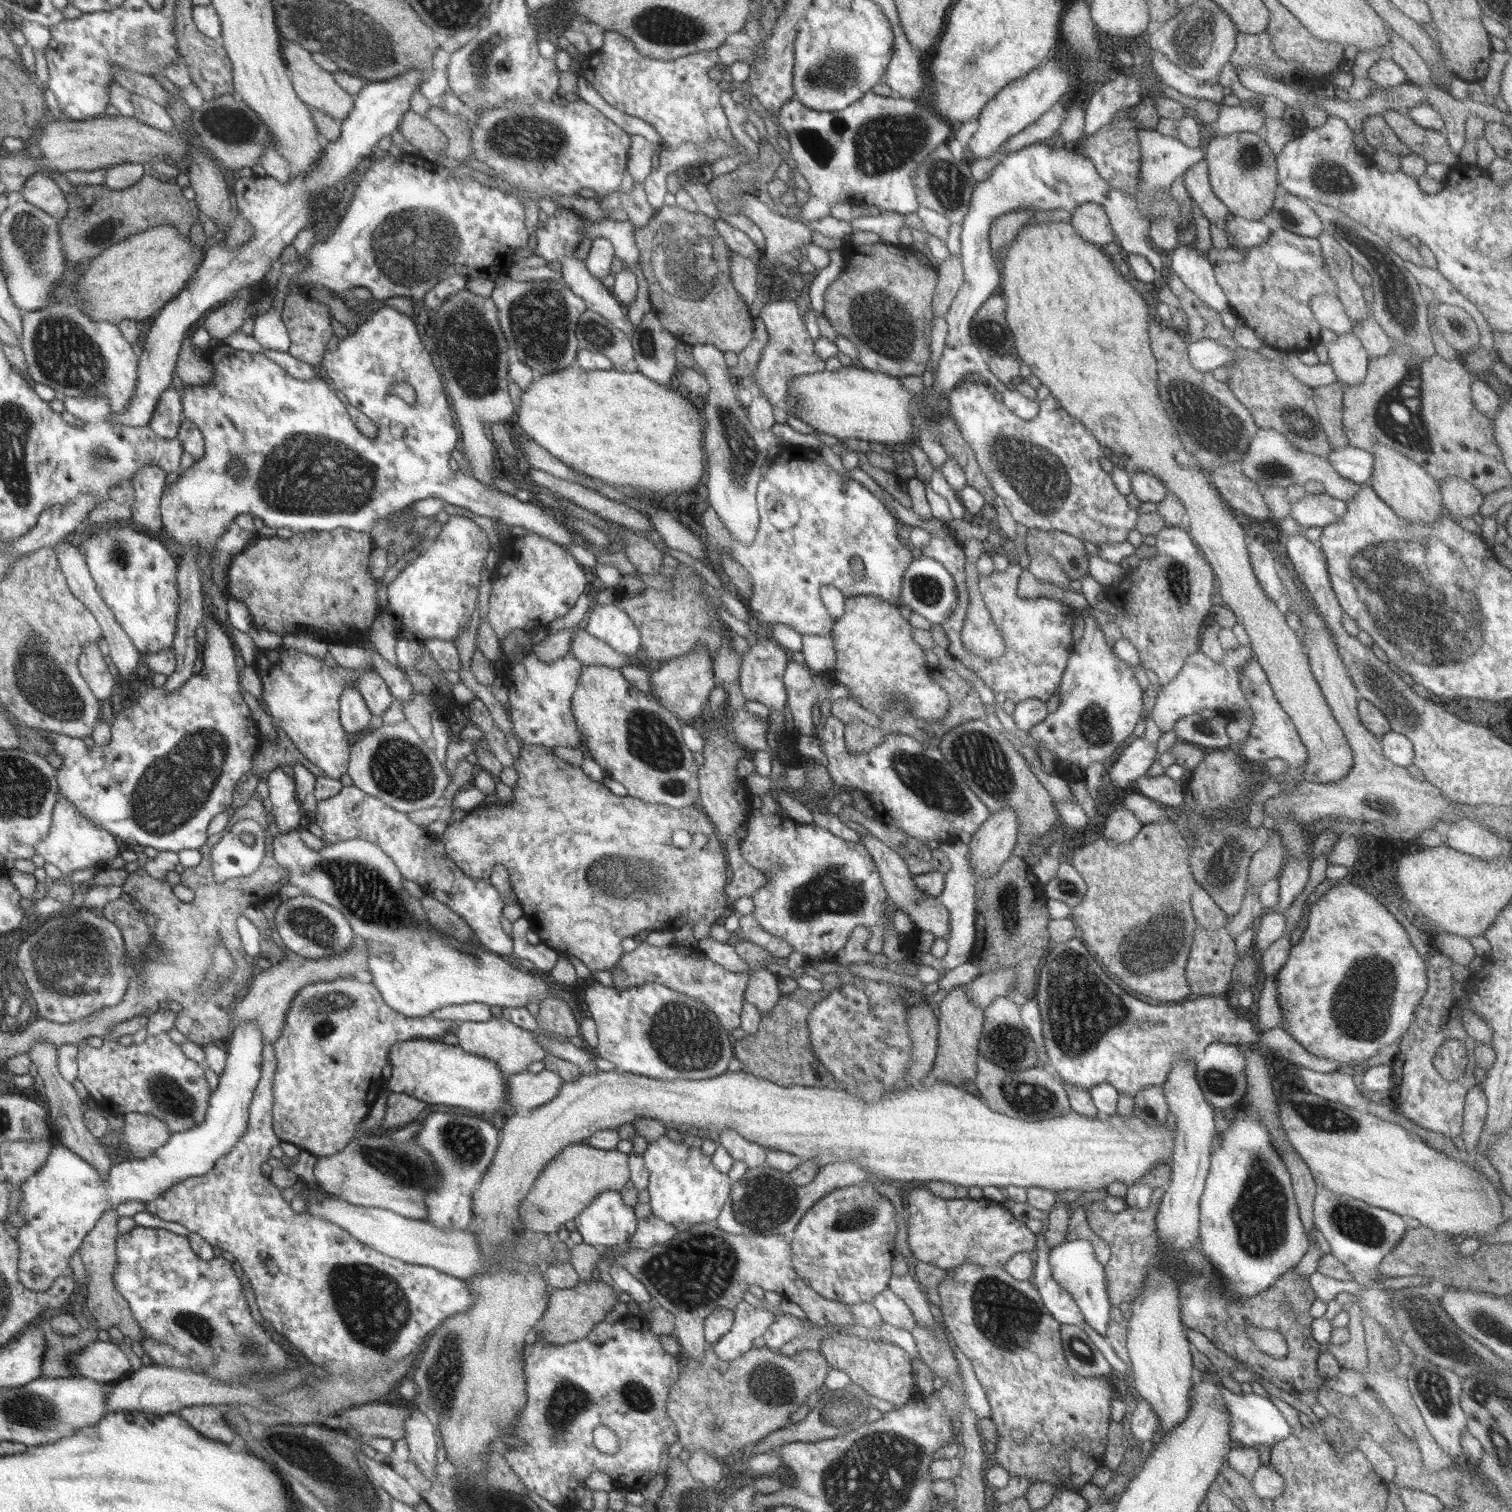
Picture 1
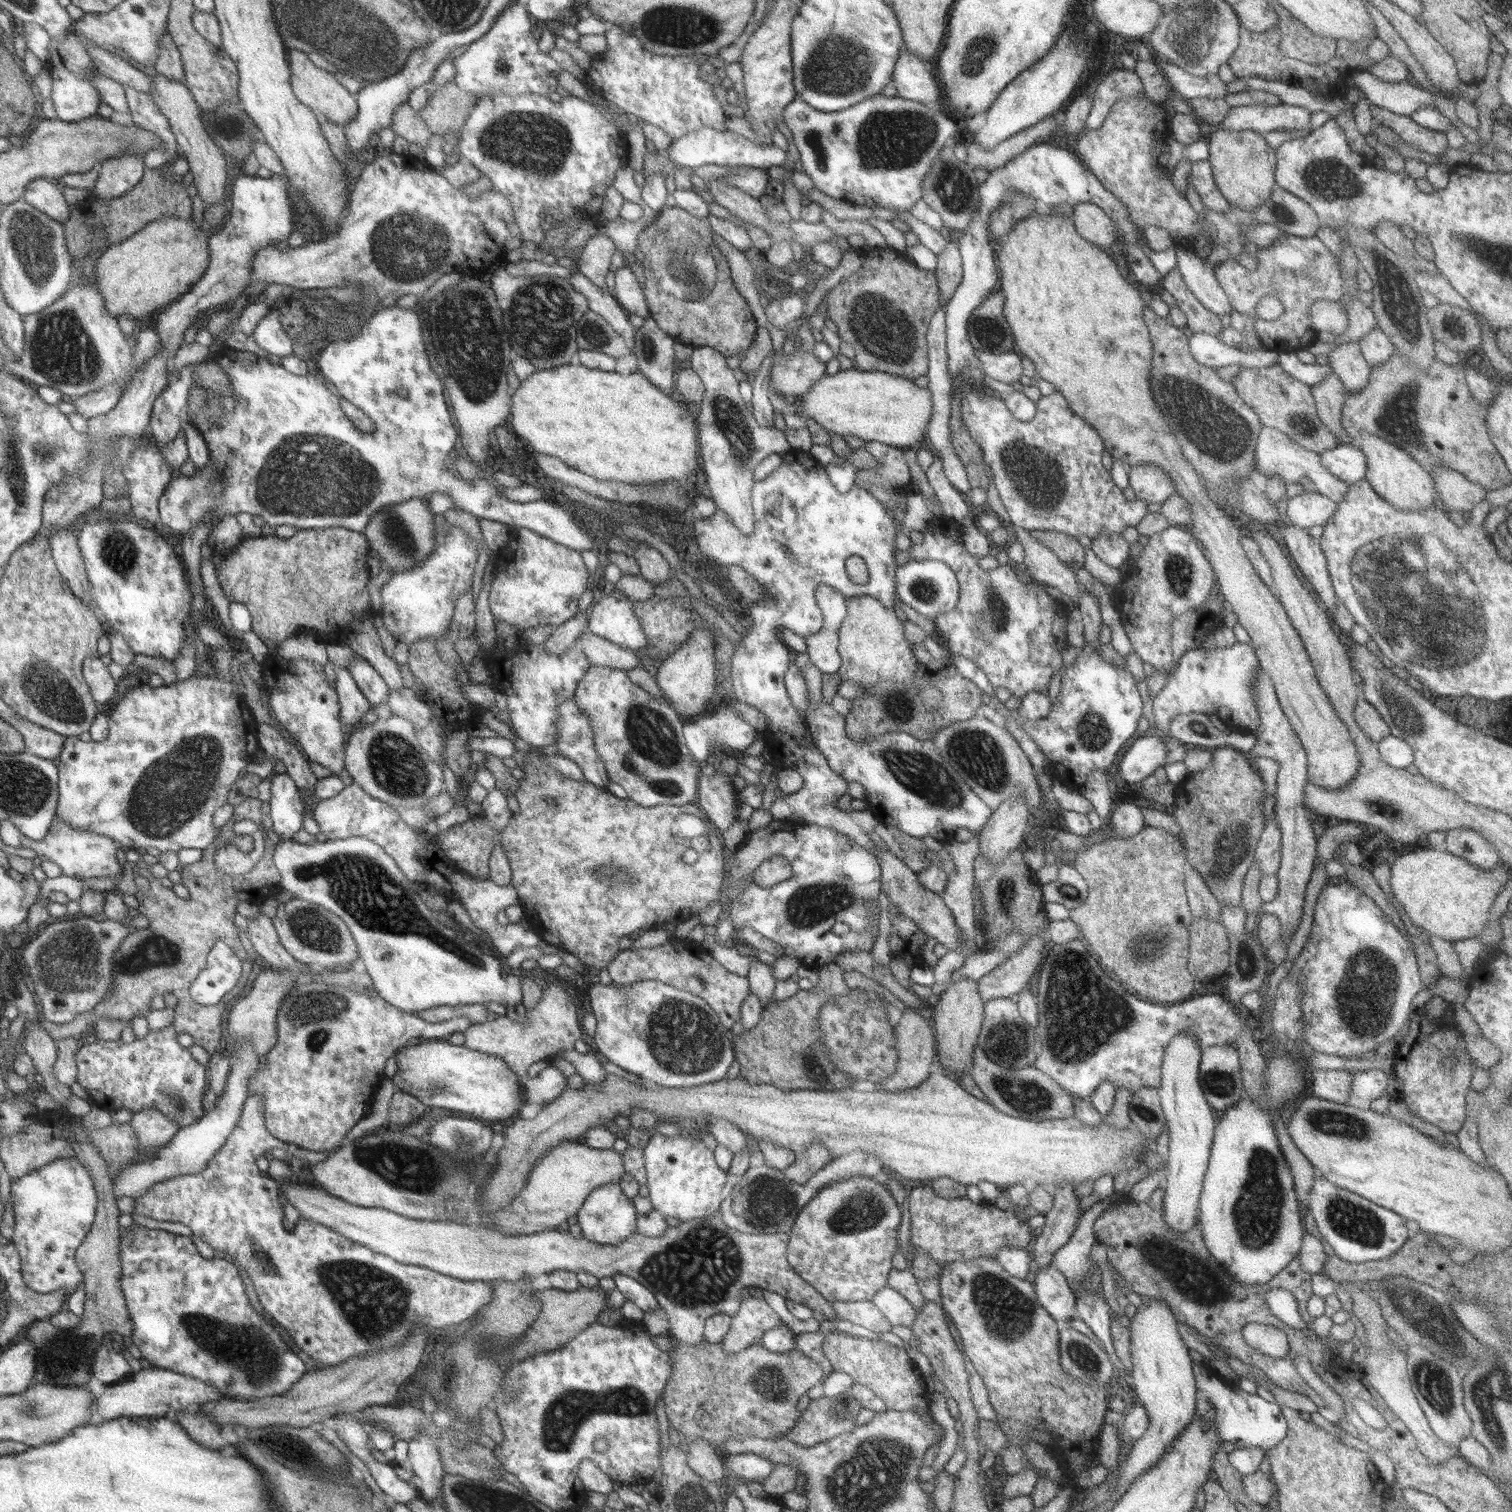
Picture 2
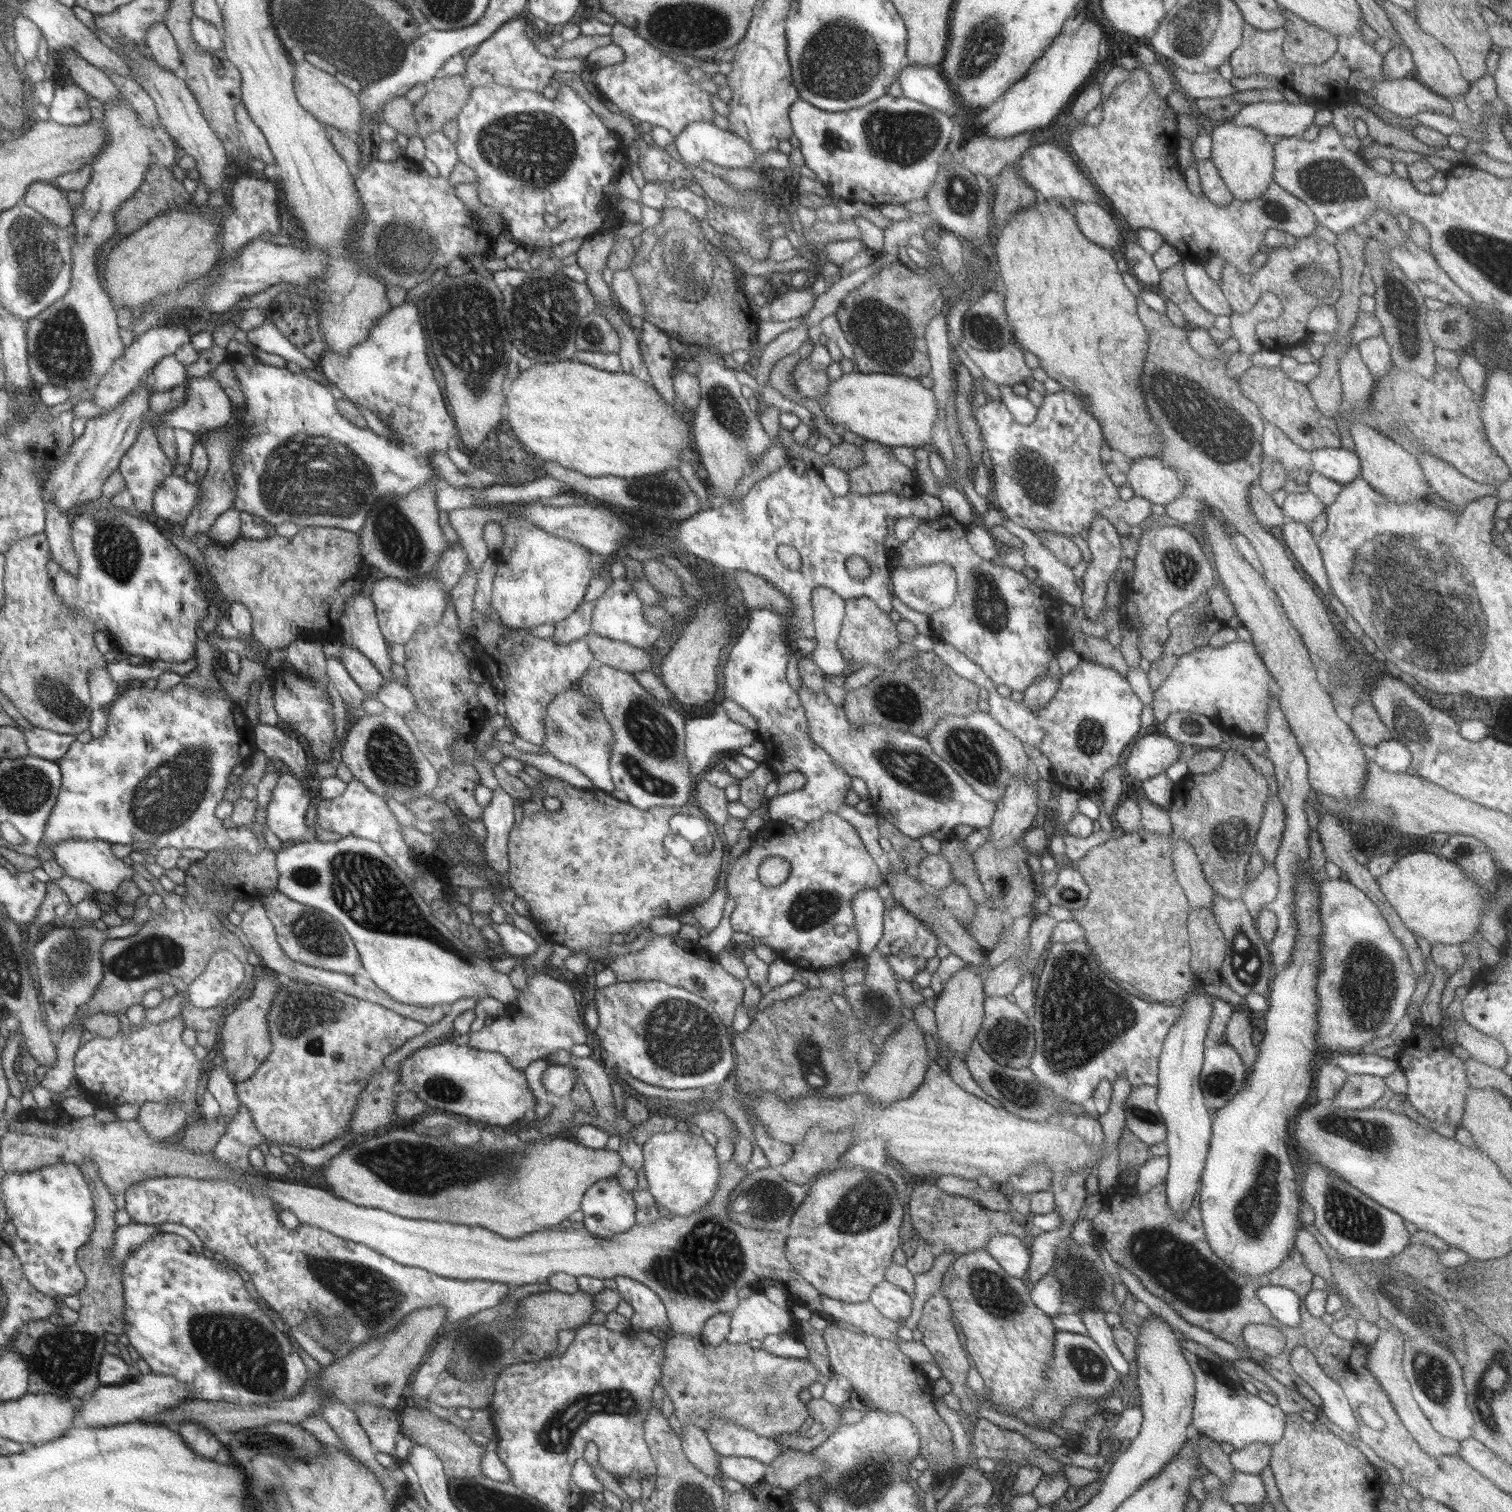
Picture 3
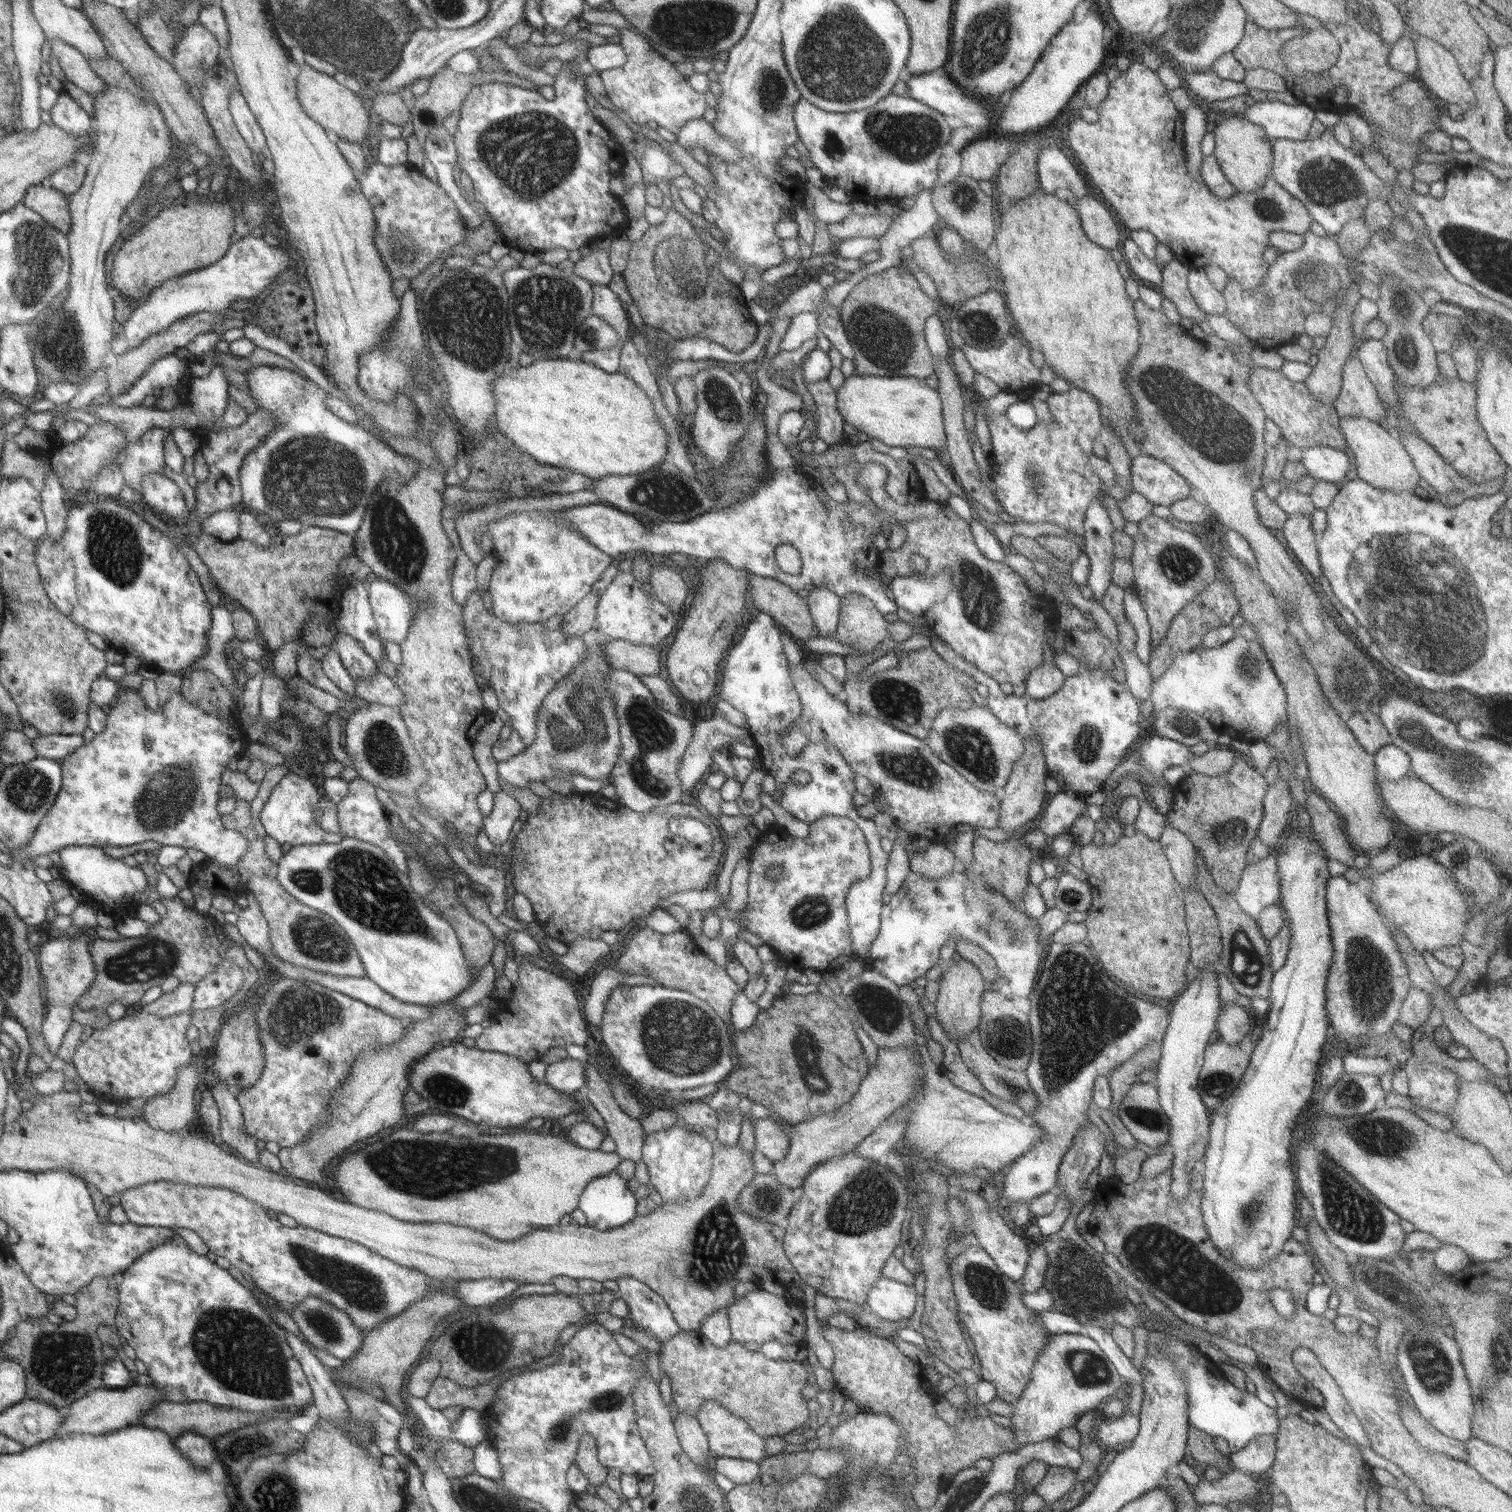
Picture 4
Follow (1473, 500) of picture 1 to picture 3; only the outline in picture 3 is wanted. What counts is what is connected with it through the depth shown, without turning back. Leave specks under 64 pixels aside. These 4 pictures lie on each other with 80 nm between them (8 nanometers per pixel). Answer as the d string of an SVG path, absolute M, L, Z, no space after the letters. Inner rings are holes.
M1419 452L1416 460L1428 479L1432 493L1436 492L1440 498L1450 502L1454 509L1464 508L1469 502L1484 496L1497 494L1498 486L1480 484L1427 452Z

